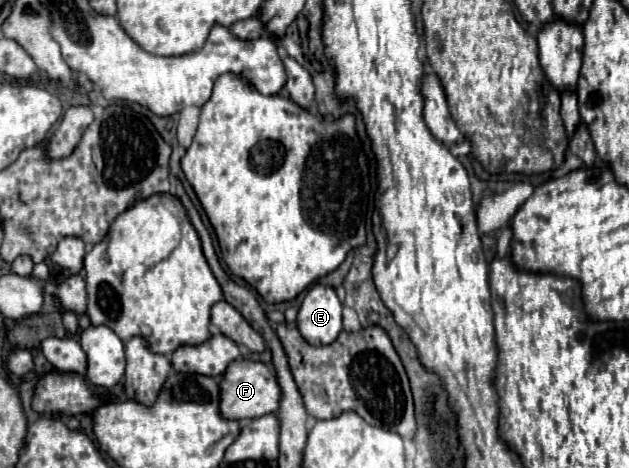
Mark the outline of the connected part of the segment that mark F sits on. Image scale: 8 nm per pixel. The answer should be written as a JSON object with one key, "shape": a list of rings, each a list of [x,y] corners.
{"shape":[[[236,359],[228,365],[224,375],[220,377],[220,413],[224,419],[244,421],[256,419],[266,413],[276,413],[280,405],[280,387],[276,375],[270,367],[260,361]]]}

